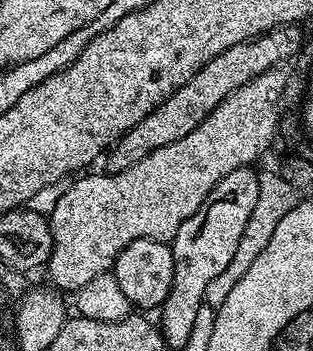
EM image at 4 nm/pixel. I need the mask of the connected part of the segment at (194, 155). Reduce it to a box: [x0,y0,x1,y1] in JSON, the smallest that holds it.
[47,66,285,294]

